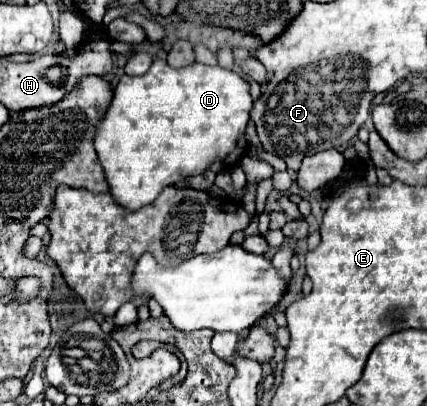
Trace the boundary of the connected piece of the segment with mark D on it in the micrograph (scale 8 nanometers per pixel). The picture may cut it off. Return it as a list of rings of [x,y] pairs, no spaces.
[[[154,59],[148,73],[140,77],[124,75],[114,89],[110,111],[106,113],[102,127],[98,127],[98,139],[94,141],[116,203],[122,203],[122,207],[134,211],[152,203],[168,185],[208,169],[230,167],[246,153],[244,133],[250,121],[250,111],[252,97],[248,81],[220,65],[204,65],[194,61],[182,69],[174,69],[164,59]]]

